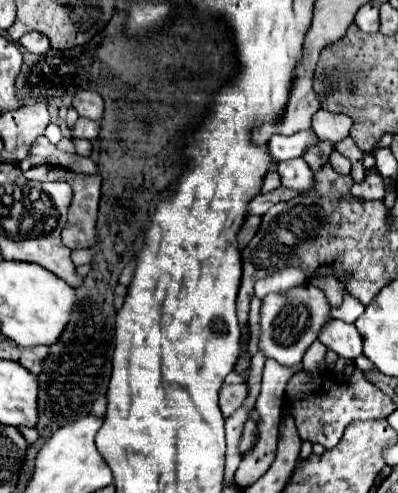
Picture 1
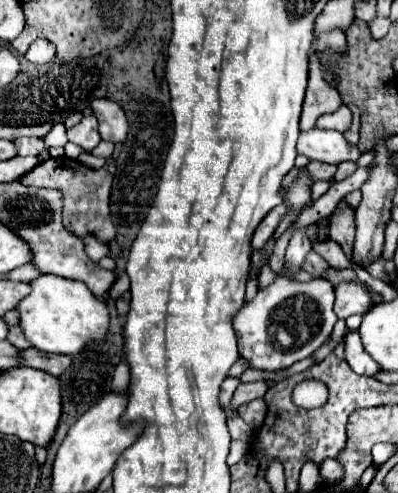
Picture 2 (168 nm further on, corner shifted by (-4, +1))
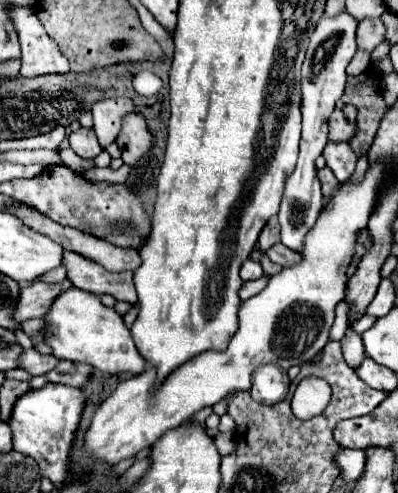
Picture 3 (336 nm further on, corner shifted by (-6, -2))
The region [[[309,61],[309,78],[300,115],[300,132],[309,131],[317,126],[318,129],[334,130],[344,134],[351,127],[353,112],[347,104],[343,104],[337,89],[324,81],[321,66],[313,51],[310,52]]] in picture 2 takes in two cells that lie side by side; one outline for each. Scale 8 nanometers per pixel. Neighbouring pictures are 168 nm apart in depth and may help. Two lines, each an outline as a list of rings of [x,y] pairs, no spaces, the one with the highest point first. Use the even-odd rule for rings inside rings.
[[[311,51],[309,55],[309,78],[300,115],[300,132],[309,131],[316,126],[317,118],[334,112],[343,101],[336,88],[324,81],[317,56]]]
[[[344,104],[337,111],[317,118],[316,126],[318,129],[334,130],[344,134],[351,127],[352,114],[353,112],[349,110],[347,104]]]

